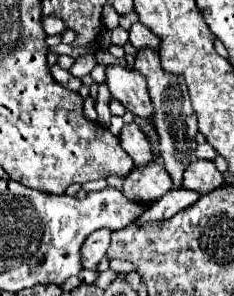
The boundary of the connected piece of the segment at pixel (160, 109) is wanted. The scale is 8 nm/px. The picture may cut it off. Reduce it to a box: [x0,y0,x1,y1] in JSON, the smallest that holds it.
[134,49,198,189]

